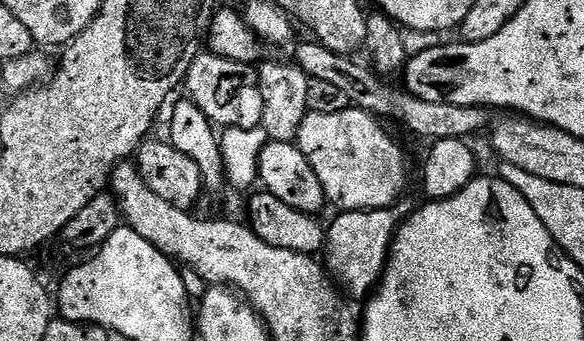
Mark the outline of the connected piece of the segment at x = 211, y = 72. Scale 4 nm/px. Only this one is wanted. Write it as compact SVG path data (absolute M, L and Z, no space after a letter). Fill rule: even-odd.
M200 53L187 70L185 91L208 121L219 129L253 129L263 122L263 98L259 73L252 64L229 61L210 53Z

